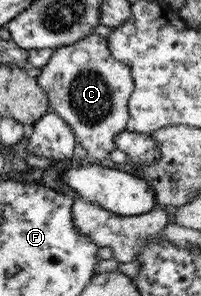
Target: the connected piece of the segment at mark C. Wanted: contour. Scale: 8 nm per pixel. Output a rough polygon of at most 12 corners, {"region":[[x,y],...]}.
{"region":[[90,33],[35,78],[87,159],[109,164],[129,68]]}

